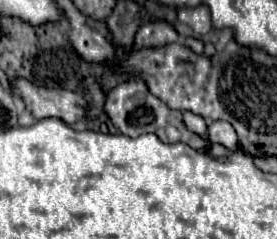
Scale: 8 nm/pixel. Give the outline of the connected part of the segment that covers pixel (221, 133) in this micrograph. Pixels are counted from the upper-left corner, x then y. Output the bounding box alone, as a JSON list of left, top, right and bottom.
[209,120,239,152]

